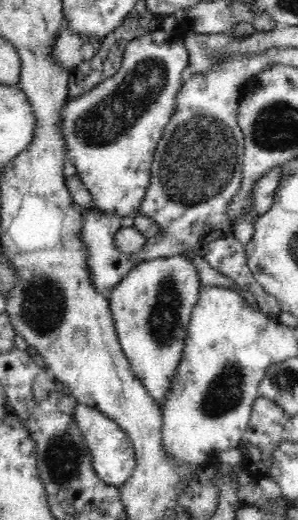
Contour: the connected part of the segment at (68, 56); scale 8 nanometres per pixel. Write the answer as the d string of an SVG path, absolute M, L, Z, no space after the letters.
M64 17L58 36L54 37L52 57L58 61L61 69L64 67L70 73L83 61L91 59L99 51L101 43L102 39L97 36L85 37L69 29L69 24Z

